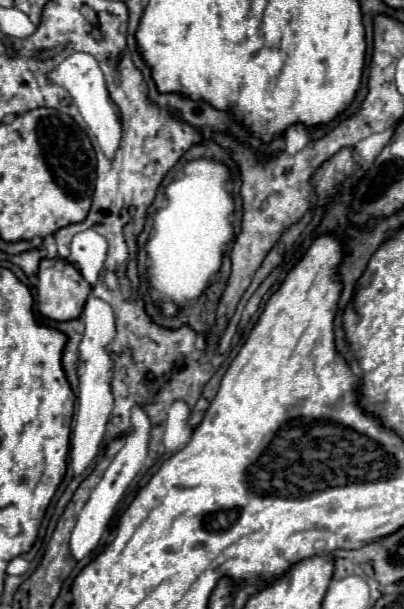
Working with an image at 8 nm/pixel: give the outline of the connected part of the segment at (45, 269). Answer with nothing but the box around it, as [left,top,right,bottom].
[38,256,90,322]

